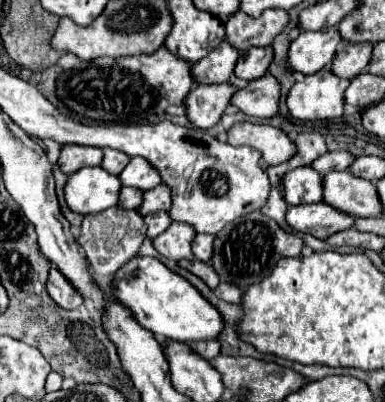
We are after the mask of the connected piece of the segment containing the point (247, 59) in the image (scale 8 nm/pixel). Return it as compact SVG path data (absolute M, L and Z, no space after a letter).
M251 48L247 54L241 54L235 66L235 76L243 80L255 80L263 76L273 60L273 48Z

